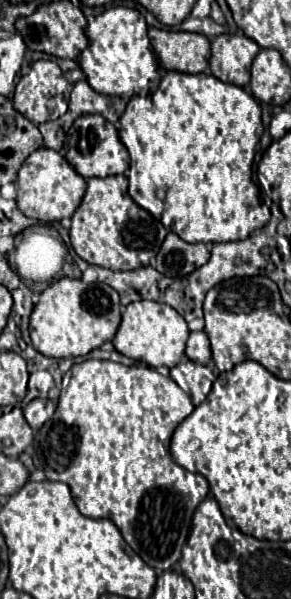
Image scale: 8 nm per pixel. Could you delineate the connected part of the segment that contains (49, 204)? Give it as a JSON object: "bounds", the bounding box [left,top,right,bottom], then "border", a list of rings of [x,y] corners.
{"bounds":[16,148,86,222],"border":[[[38,148],[28,156],[24,166],[20,168],[16,178],[16,190],[18,190],[16,202],[24,216],[42,222],[56,222],[66,216],[70,218],[76,212],[86,192],[86,180],[56,150]]]}

